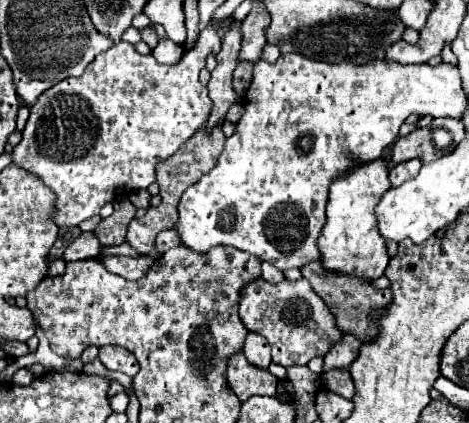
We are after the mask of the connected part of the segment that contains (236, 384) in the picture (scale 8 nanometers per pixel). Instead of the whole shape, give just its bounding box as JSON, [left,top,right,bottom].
[227,352,279,402]

